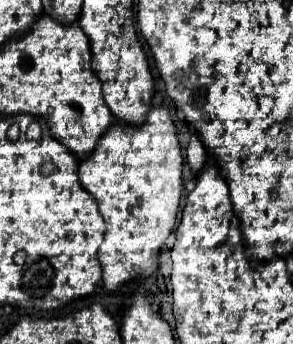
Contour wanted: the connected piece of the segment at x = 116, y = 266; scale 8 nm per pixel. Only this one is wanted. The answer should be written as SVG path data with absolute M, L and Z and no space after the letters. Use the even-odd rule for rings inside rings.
M157 106L149 112L147 122L139 128L113 122L101 136L95 152L79 164L79 182L97 200L99 212L105 220L105 240L99 248L99 262L103 266L103 284L109 292L119 292L135 278L151 278L159 270L159 252L165 248L165 240L175 228L179 204L181 204L181 170L183 154L177 140L177 128L165 106Z

